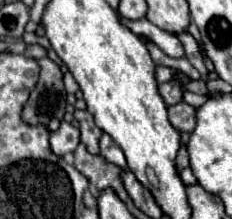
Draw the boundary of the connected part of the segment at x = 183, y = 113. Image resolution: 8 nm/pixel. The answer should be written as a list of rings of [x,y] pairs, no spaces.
[[[176,103],[168,109],[168,119],[172,123],[172,127],[180,133],[190,133],[196,125],[196,117],[192,117],[192,105],[186,105],[186,103]]]

